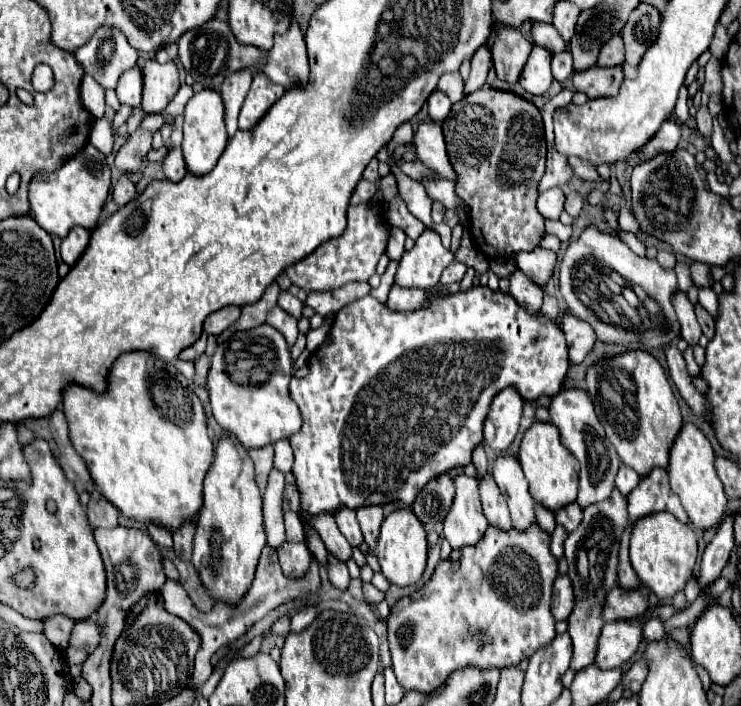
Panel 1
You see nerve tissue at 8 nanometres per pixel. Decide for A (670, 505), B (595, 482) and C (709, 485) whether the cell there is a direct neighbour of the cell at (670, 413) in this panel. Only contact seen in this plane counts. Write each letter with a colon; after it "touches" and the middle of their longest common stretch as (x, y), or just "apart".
A: touches (654, 468)
B: touches (603, 427)
C: touches (671, 446)

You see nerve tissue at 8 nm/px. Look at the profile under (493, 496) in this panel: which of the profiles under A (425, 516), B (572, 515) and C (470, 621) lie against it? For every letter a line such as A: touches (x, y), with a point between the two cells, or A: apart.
A: apart
B: apart
C: touches (500, 530)

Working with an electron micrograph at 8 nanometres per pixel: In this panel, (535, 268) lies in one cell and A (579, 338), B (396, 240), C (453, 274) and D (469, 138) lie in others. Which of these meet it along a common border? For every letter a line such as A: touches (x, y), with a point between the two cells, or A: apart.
A: apart
B: apart
C: apart
D: touches (526, 251)

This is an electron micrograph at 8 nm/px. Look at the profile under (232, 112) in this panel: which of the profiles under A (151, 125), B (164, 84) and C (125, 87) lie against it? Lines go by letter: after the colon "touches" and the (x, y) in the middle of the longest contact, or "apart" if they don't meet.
A: apart
B: apart
C: apart

